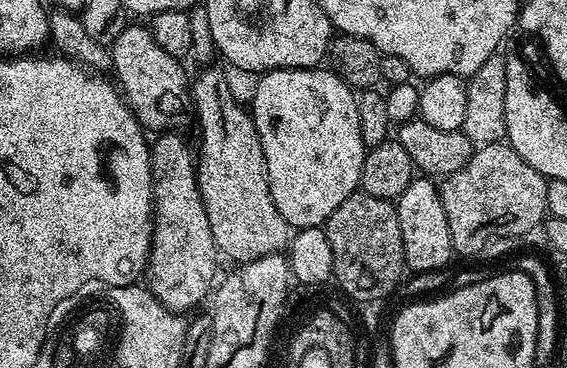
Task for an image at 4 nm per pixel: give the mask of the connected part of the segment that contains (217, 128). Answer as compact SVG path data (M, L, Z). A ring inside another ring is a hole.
M204 69L200 74L195 74L194 80L190 85L190 92L194 102L194 121L200 124L200 149L198 145L198 156L196 157L196 178L198 179L198 187L202 191L202 199L206 203L206 215L210 219L210 231L214 231L214 239L216 240L217 250L221 254L224 253L232 260L232 263L243 263L253 261L254 259L262 259L271 253L278 253L288 248L290 240L290 227L286 223L286 219L282 219L282 215L278 215L278 207L274 207L274 199L270 195L270 183L268 182L268 172L266 171L266 155L262 155L262 139L258 139L258 131L252 122L251 112L245 117L238 113L222 113L222 93L220 93L220 81L225 77L221 70Z

